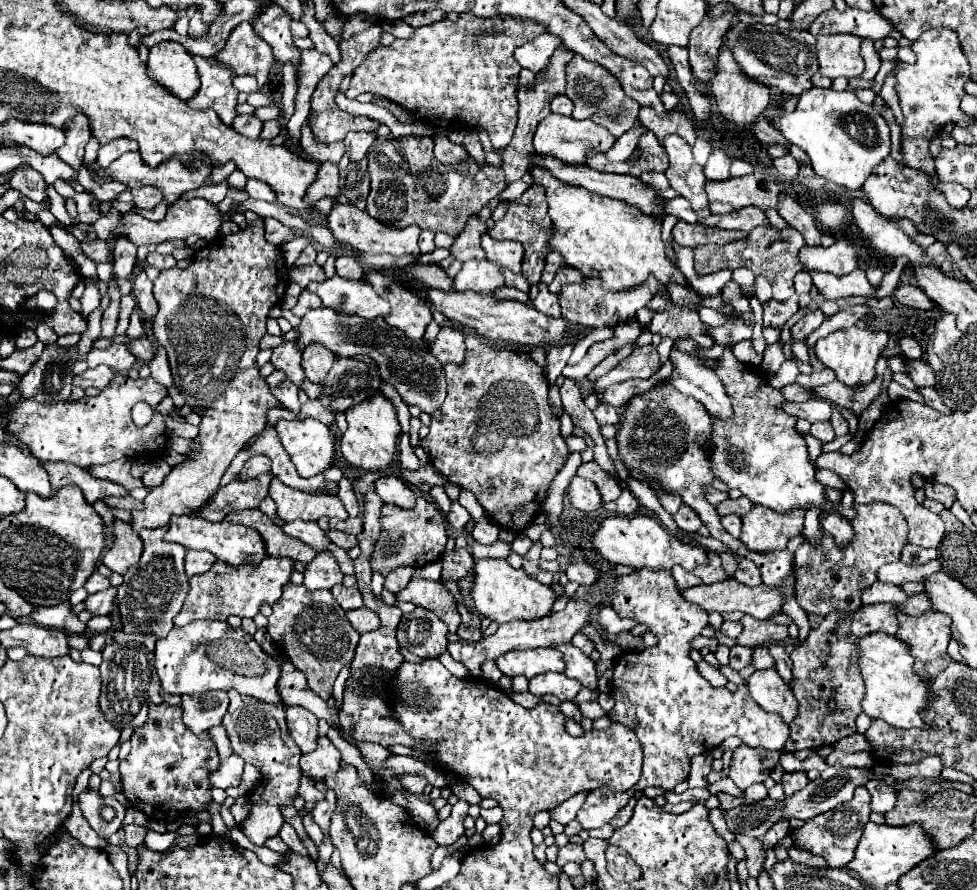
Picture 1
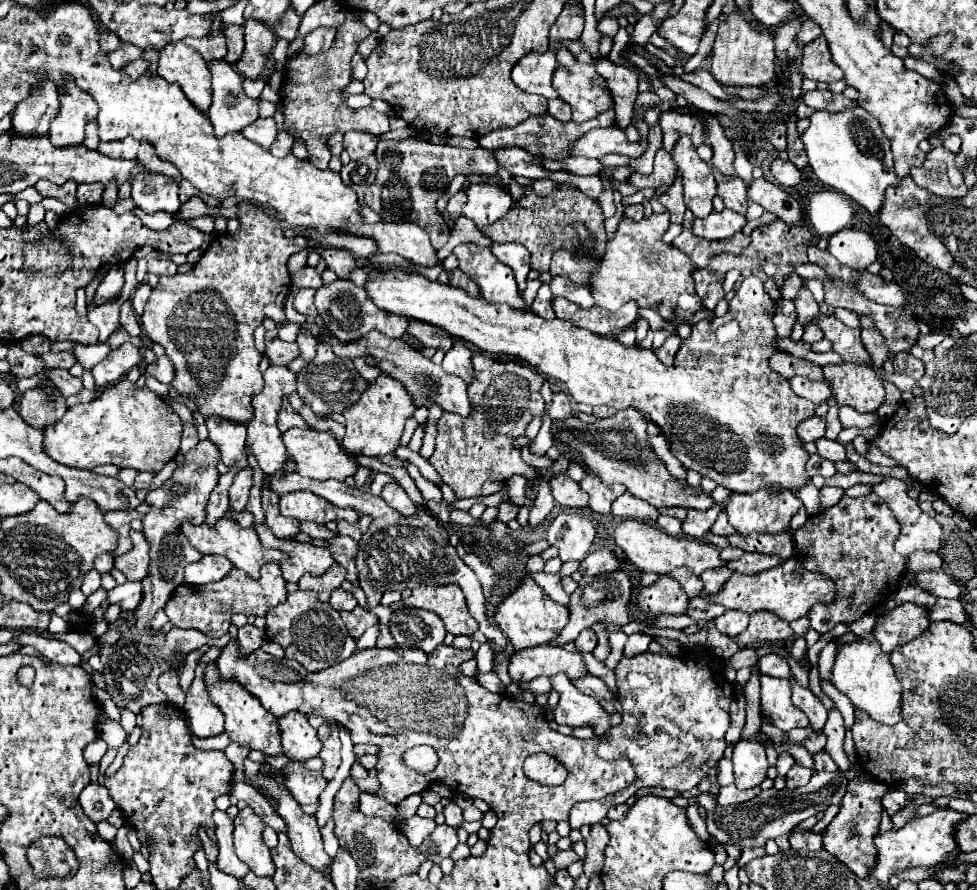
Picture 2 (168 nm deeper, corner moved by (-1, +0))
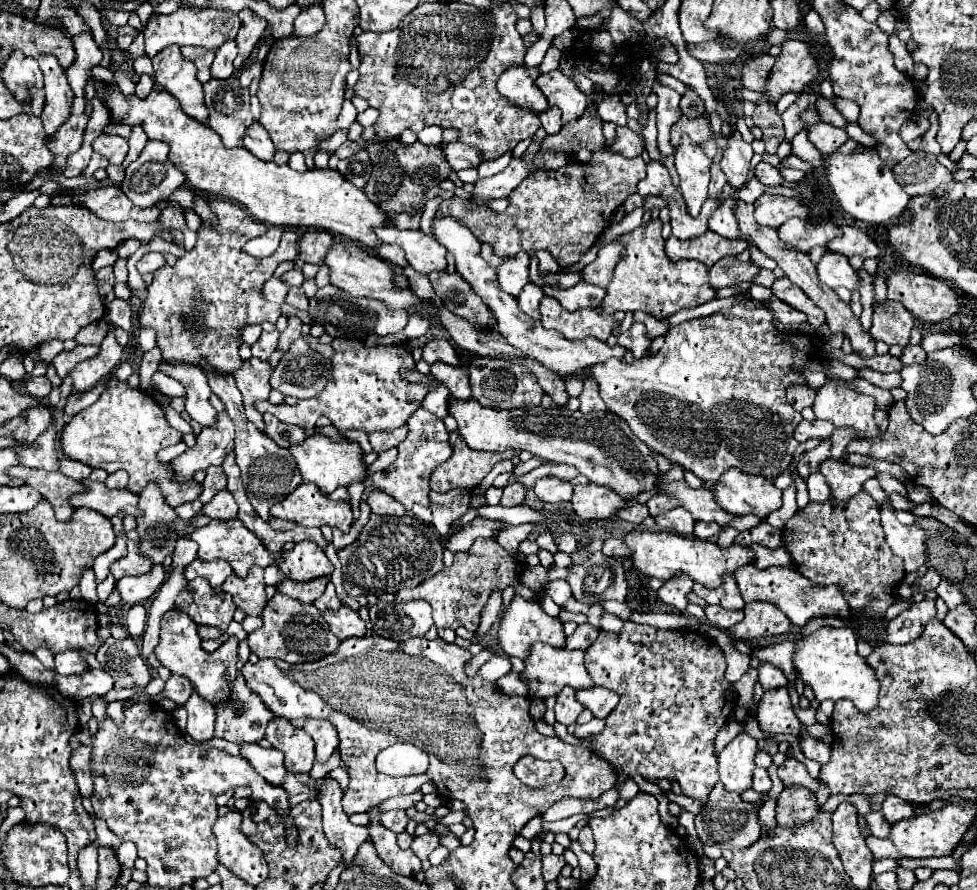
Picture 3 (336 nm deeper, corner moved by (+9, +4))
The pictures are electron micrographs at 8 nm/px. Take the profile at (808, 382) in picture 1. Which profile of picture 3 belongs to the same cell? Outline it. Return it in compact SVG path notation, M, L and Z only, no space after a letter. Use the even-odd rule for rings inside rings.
M790 386L786 394L788 394L788 402L790 402L798 412L800 412L802 408L814 404L816 390L810 388L810 386Z

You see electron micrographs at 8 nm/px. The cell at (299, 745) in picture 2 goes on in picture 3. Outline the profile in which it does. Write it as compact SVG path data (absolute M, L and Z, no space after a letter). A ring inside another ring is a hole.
M276 718L266 728L266 740L272 748L284 752L288 772L310 772L314 764L314 740L302 730L294 728L286 718Z

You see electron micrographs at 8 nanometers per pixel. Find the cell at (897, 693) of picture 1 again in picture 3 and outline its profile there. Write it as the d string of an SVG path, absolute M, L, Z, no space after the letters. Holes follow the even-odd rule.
M822 626L810 636L802 636L796 640L794 648L794 668L804 682L814 692L818 702L824 700L852 700L852 704L860 712L870 712L878 704L880 682L874 676L874 670L866 664L862 656L856 652L856 632L852 628L830 628Z

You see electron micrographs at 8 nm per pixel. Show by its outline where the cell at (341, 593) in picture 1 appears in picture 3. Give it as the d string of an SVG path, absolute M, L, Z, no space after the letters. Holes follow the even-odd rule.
M328 582L326 592L324 592L316 602L314 602L314 606L316 606L320 612L340 608L340 600L338 600L338 596L336 596L336 592L334 592L334 584L332 584L332 582Z

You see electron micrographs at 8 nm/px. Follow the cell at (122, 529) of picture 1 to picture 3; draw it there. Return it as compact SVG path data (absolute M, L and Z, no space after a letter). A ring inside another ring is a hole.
M128 540L128 556L114 562L110 572L116 580L124 578L124 576L142 576L146 572L152 570L152 560L148 560L148 556L142 556L140 554L140 548L138 548L138 542L132 542Z

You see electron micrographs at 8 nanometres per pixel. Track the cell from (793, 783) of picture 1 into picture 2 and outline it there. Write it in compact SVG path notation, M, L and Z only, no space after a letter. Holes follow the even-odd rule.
M796 764L796 766L790 768L790 772L788 772L788 776L786 776L786 788L792 790L792 788L806 786L808 780L810 780L810 776L812 776L812 770L810 770L810 768L804 768L804 766Z

